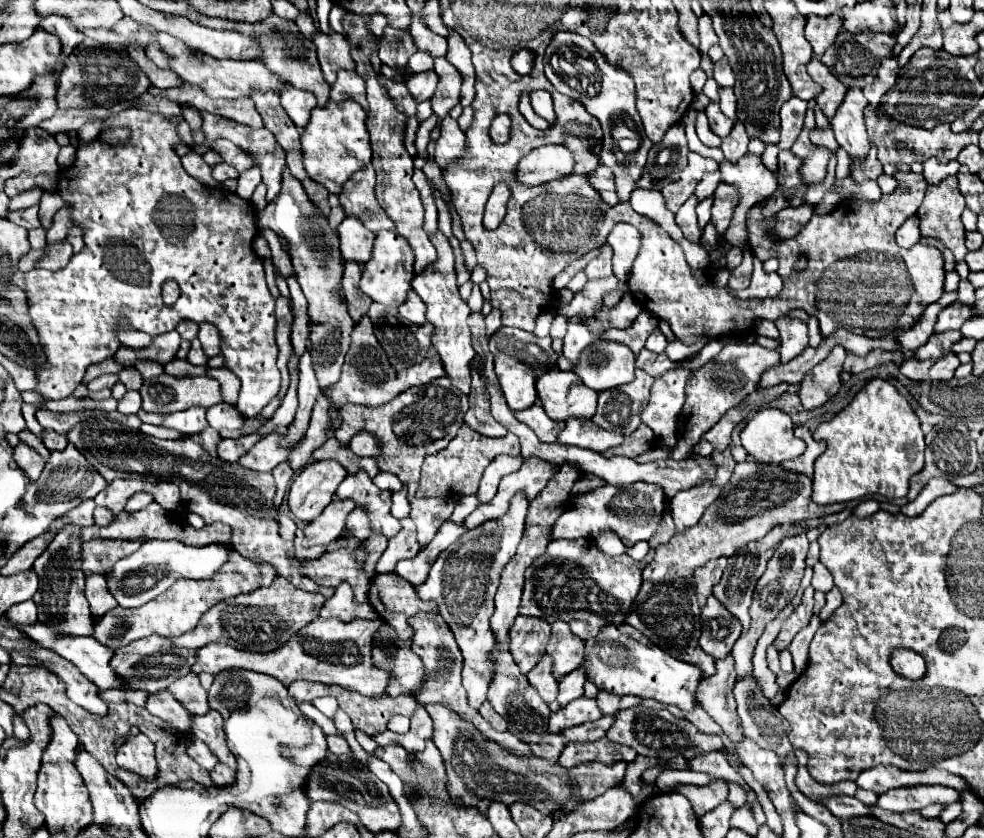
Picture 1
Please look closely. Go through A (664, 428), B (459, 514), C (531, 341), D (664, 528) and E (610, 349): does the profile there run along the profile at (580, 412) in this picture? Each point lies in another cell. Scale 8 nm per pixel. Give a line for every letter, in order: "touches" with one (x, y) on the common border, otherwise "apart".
A: apart
B: apart
C: touches (538, 379)
D: apart
E: touches (583, 382)

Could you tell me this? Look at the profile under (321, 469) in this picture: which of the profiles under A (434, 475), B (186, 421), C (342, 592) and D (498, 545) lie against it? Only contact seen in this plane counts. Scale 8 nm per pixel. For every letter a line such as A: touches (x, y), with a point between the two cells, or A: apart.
A: apart
B: apart
C: apart
D: apart

